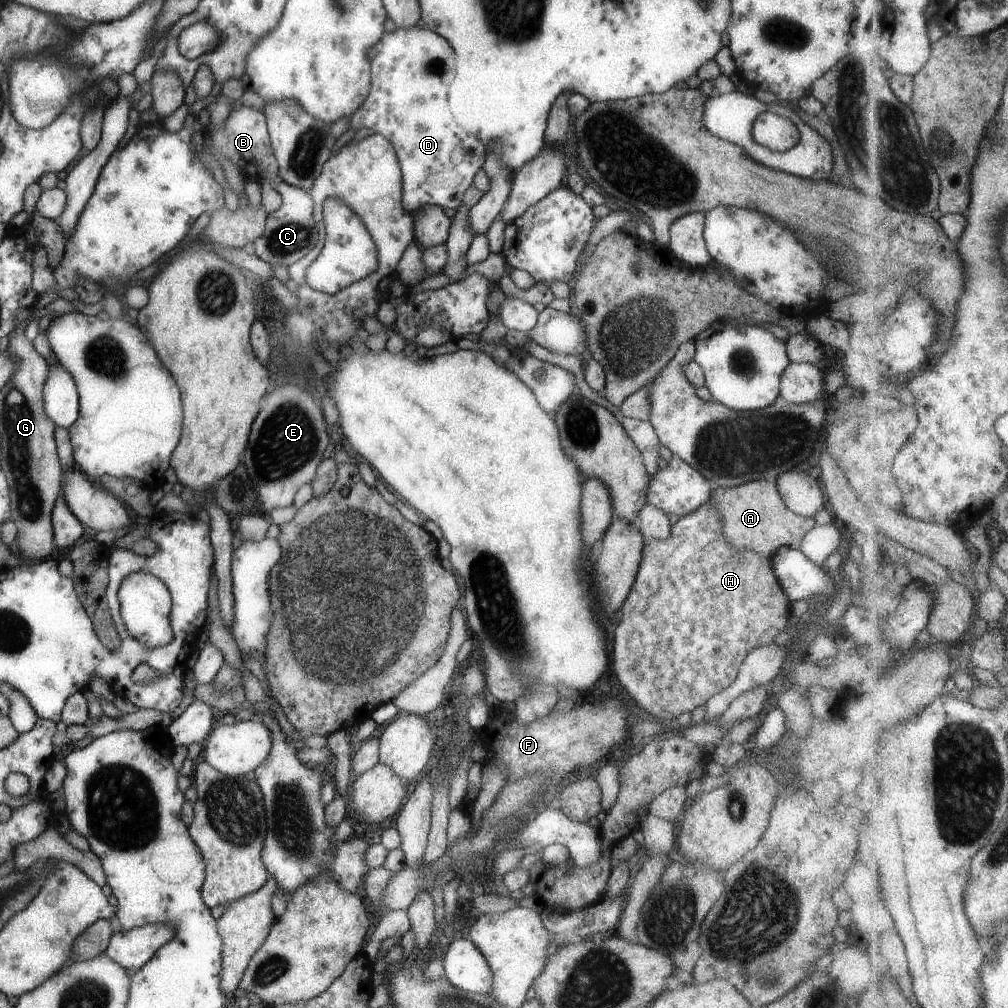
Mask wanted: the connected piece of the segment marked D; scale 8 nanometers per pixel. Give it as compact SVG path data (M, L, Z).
M425 27L395 29L383 33L374 44L375 56L370 61L370 89L366 99L350 116L349 128L371 128L388 140L396 154L402 174L402 207L413 214L421 205L437 205L456 210L462 194L472 184L474 174L484 161L484 144L464 131L450 114L446 94L454 75L454 50L438 34Z

